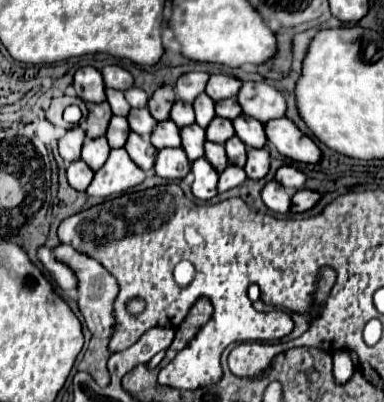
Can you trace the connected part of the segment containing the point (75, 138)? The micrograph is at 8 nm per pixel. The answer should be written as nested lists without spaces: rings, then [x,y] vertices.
[[[84,123],[68,129],[68,133],[58,141],[58,147],[60,147],[60,157],[66,161],[66,163],[72,163],[72,161],[78,161],[80,159],[80,149],[82,149],[82,143],[84,143]]]

